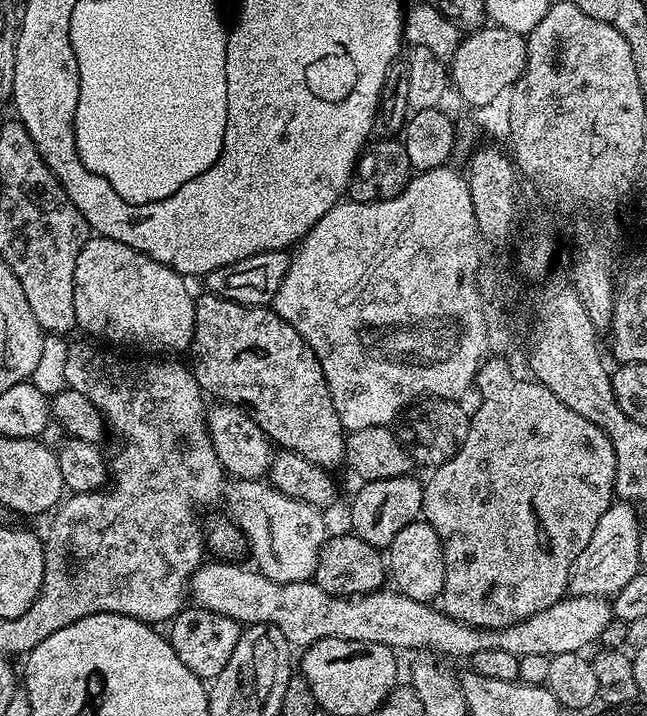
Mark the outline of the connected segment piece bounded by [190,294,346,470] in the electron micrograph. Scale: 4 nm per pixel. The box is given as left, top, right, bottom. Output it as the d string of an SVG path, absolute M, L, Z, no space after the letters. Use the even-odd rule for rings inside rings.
M215 294L196 300L196 329L192 335L190 367L205 393L213 392L223 403L244 409L265 432L273 445L296 452L322 469L333 470L345 463L346 430L334 410L324 368L312 349L280 315L268 306L239 304Z

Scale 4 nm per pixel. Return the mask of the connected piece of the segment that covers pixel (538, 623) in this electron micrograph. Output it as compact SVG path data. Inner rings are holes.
M236 562L205 563L192 575L190 596L197 605L211 612L234 618L241 626L267 624L282 630L289 645L303 650L326 638L381 644L400 648L434 648L448 656L470 658L482 650L506 650L521 658L551 658L567 652L580 652L587 644L596 644L602 630L614 619L611 603L603 596L574 596L526 618L509 628L475 628L455 620L432 604L414 602L395 590L368 592L364 596L331 596L314 582L279 584L251 567L239 568Z

